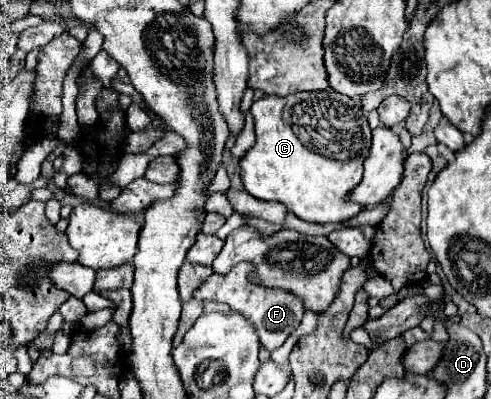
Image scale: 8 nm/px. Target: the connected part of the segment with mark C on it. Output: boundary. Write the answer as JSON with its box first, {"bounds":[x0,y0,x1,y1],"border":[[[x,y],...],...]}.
{"bounds":[241,91,371,223],"border":[[[307,91],[307,93],[295,93],[295,95],[287,95],[287,97],[267,95],[267,97],[263,97],[263,99],[259,99],[259,101],[253,103],[251,113],[255,117],[255,135],[257,135],[257,141],[247,151],[247,155],[241,159],[241,181],[243,181],[243,187],[245,187],[247,193],[251,193],[253,197],[263,199],[263,201],[279,201],[289,211],[293,211],[299,219],[309,221],[309,223],[343,223],[343,221],[353,219],[357,213],[361,213],[365,209],[365,205],[353,203],[353,201],[347,199],[347,195],[361,183],[363,161],[367,159],[369,149],[371,149],[371,129],[369,129],[367,117],[363,115],[359,99],[349,99],[349,97],[345,97],[341,93],[333,93],[333,91]]]}

